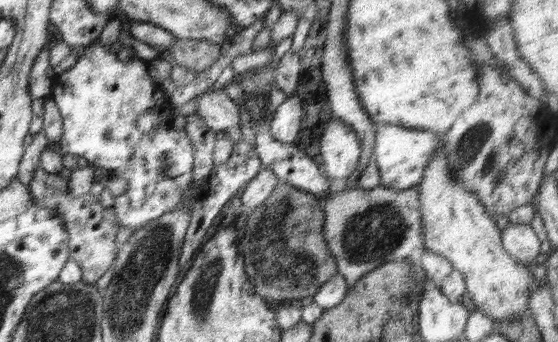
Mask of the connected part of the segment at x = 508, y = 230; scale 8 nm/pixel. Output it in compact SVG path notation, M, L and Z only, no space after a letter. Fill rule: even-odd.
M508 224L501 232L503 248L520 264L529 265L540 253L541 242L530 224Z

